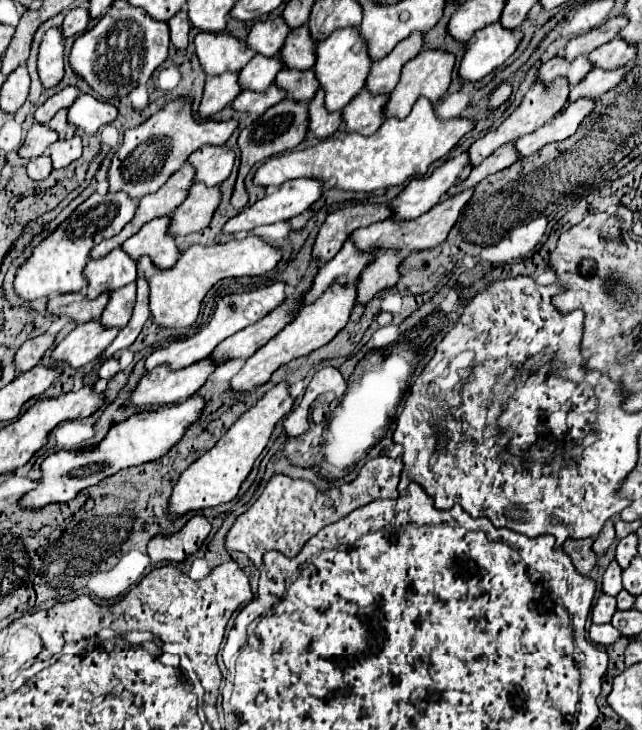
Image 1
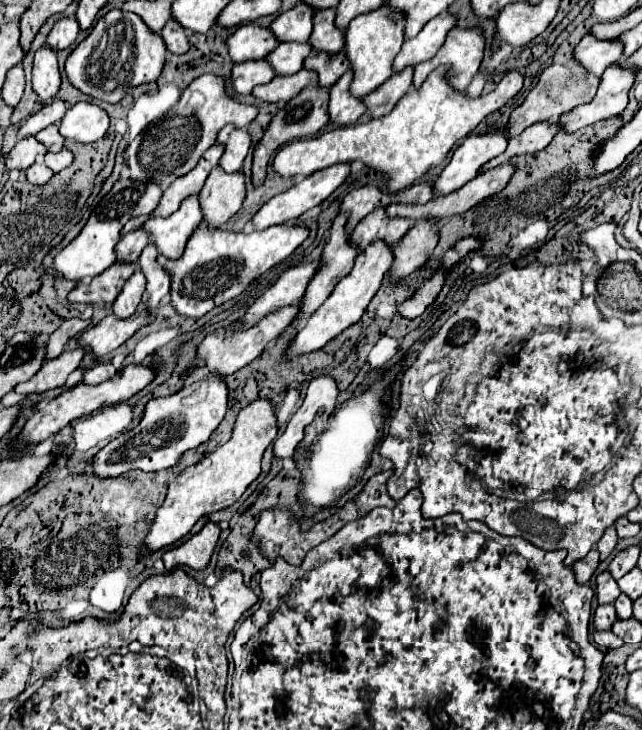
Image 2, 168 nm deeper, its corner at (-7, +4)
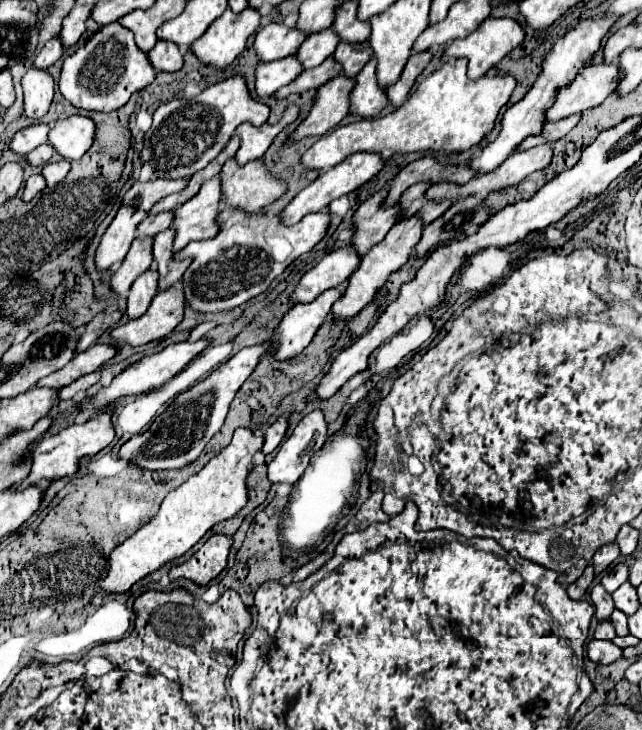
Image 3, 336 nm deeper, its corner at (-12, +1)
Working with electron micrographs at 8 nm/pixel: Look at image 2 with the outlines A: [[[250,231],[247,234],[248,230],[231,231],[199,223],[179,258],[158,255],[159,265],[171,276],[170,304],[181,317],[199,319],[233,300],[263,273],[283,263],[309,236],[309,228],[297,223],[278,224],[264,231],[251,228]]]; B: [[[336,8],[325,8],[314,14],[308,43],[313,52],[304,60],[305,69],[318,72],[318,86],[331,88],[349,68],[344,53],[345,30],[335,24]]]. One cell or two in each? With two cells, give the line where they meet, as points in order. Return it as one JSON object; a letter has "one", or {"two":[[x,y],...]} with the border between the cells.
{"A":"one","B":{"two":[[343,49],[333,54],[329,54],[326,51],[313,52]]}}

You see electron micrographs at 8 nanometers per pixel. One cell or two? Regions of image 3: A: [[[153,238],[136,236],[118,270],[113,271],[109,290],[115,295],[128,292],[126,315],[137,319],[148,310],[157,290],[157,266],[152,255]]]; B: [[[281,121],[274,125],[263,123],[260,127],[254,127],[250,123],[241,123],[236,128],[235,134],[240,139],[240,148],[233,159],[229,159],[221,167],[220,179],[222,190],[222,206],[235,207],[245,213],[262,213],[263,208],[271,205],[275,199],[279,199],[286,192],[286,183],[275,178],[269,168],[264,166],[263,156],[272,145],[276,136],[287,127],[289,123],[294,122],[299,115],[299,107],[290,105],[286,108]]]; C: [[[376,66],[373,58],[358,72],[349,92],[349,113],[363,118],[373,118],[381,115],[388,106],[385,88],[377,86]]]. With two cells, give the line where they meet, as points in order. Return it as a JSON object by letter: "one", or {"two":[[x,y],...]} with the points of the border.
{"A":{"two":[[153,263],[131,283],[128,292]]},"B":{"two":[[235,158],[235,161],[240,166],[253,159],[262,159]]},"C":"one"}

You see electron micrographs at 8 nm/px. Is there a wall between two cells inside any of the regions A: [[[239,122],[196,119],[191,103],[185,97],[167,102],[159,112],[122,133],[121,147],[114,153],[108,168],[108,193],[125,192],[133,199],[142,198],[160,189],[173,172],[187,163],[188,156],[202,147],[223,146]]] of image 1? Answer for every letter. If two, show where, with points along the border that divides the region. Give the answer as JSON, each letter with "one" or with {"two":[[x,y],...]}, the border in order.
{"A":"one"}

